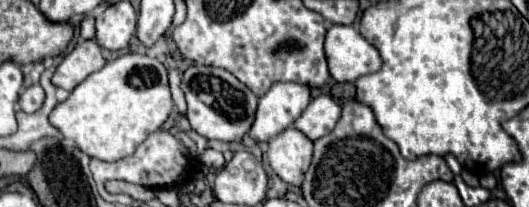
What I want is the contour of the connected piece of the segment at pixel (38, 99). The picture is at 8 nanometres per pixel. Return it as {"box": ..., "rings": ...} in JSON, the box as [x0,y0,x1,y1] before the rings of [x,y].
{"box":[19,84,45,114],"rings":[[[39,84],[29,86],[29,88],[25,88],[19,94],[19,106],[21,106],[23,112],[29,112],[29,114],[35,112],[35,110],[39,110],[41,104],[43,104],[43,100],[45,100],[45,92],[43,92],[43,88]]]}

